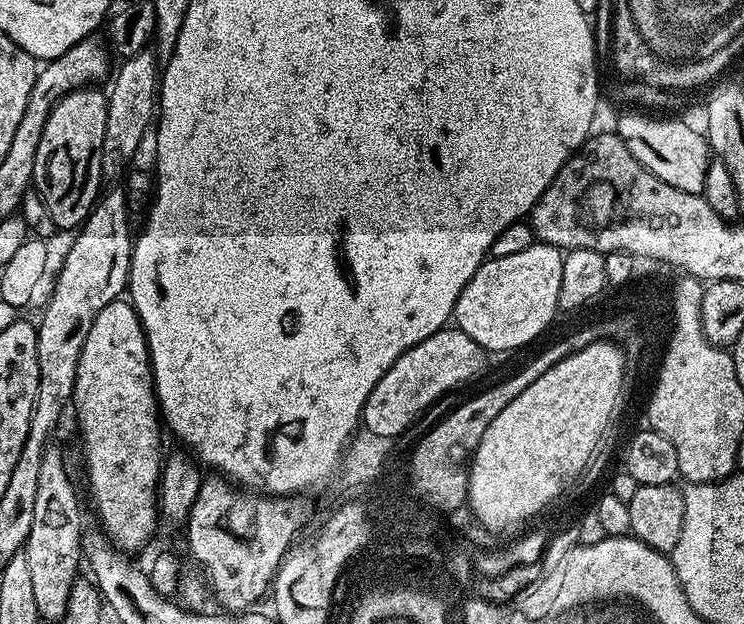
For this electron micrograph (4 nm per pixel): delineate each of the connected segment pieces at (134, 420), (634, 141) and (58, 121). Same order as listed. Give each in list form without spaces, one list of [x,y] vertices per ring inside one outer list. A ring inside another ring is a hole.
[[[121,298],[110,302],[110,306],[102,306],[94,318],[94,326],[90,326],[90,334],[86,334],[86,342],[82,346],[82,354],[78,358],[78,374],[74,382],[71,403],[76,404],[76,420],[80,423],[80,440],[84,443],[84,464],[88,467],[88,492],[92,495],[92,504],[96,507],[99,527],[105,536],[125,554],[133,554],[156,532],[158,521],[158,485],[160,483],[160,469],[162,467],[162,451],[160,452],[160,432],[162,420],[158,415],[156,402],[156,387],[152,385],[152,359],[148,356],[148,343],[142,322],[138,314],[132,309],[127,299]]]
[[[640,110],[624,112],[616,120],[615,135],[638,158],[642,166],[646,166],[662,182],[682,190],[686,194],[701,195],[706,182],[710,149],[703,131],[695,132],[684,120],[671,120],[668,114],[645,114]]]
[[[89,86],[63,96],[46,118],[42,140],[38,142],[38,154],[34,154],[34,191],[46,204],[50,218],[60,230],[79,229],[102,192],[100,159],[106,134],[108,97],[100,90]]]

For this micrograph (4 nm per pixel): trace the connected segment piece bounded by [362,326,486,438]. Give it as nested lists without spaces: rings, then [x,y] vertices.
[[[445,326],[438,329],[430,334],[430,338],[418,342],[418,346],[410,346],[410,350],[406,350],[394,362],[394,366],[382,374],[366,398],[363,427],[374,434],[399,438],[439,396],[474,379],[483,370],[484,359],[484,349],[460,328]]]

